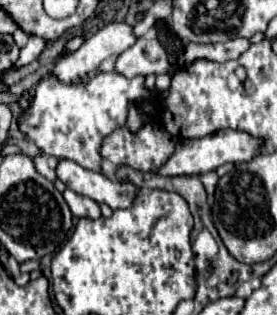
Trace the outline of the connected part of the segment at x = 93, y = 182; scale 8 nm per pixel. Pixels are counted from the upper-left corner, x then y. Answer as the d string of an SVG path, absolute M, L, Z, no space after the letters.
M60 160L58 178L76 194L92 198L98 204L108 204L112 210L130 208L138 188L130 180L110 180L102 172L82 168L72 160Z

